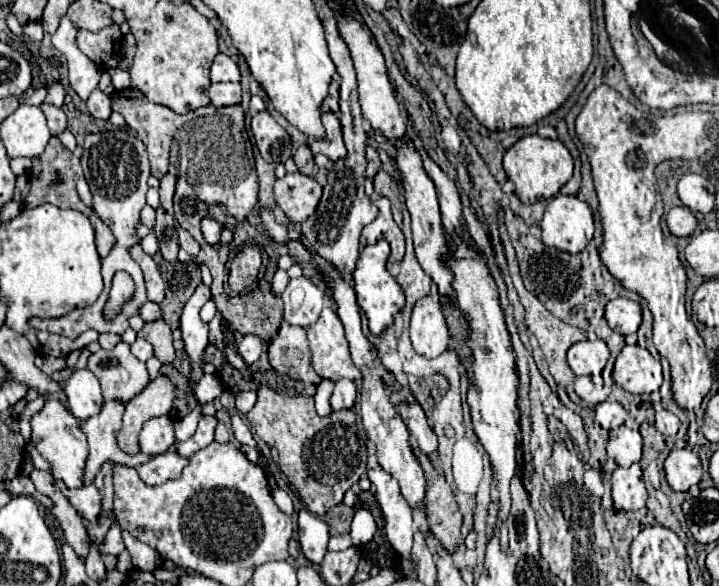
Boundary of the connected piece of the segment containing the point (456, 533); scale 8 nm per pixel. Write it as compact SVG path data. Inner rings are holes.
M415 447L413 449L423 471L427 477L427 491L425 491L425 503L427 503L427 521L429 529L435 535L435 539L453 553L457 549L459 537L461 537L461 525L463 515L455 501L455 495L451 487L447 485L445 477L439 475L435 465Z

